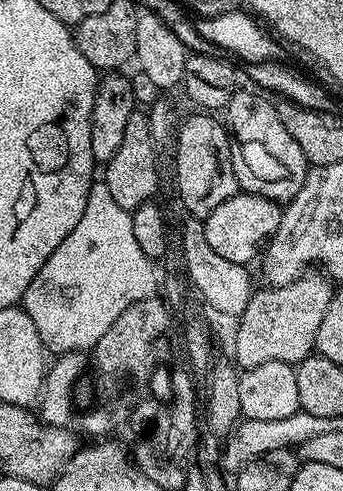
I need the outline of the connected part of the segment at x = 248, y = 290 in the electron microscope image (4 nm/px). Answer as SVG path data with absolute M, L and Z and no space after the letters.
M186 218L186 223L181 227L180 262L183 264L184 274L188 282L205 298L205 303L213 311L221 315L233 315L239 317L243 309L247 309L247 301L254 293L255 284L249 280L250 268L244 263L227 261L207 245L205 236L205 224L200 219Z

